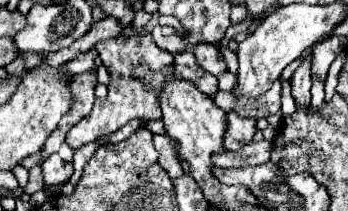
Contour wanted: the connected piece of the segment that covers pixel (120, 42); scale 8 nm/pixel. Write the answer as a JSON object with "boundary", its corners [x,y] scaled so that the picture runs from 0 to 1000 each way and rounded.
{"boundary":[[[379,166],[368,185],[322,175],[322,185],[299,185],[299,194],[276,204],[276,232],[287,251],[293,299],[316,336],[322,384],[310,403],[310,450],[299,469],[276,469],[276,507],[264,517],[264,545],[253,545],[253,564],[236,564],[218,602],[207,602],[207,621],[195,621],[190,678],[207,706],[230,706],[236,687],[276,668],[282,649],[316,640],[316,630],[328,630],[333,611],[345,611],[351,592],[362,592],[379,564],[397,564],[397,573],[466,564],[460,441],[448,422],[437,422],[425,393],[397,384],[391,365],[379,365],[379,327],[397,318],[397,308],[420,308],[420,318],[431,318],[437,346],[454,346],[471,318],[494,308],[500,261],[489,242],[460,232],[437,194],[437,166]]]}

